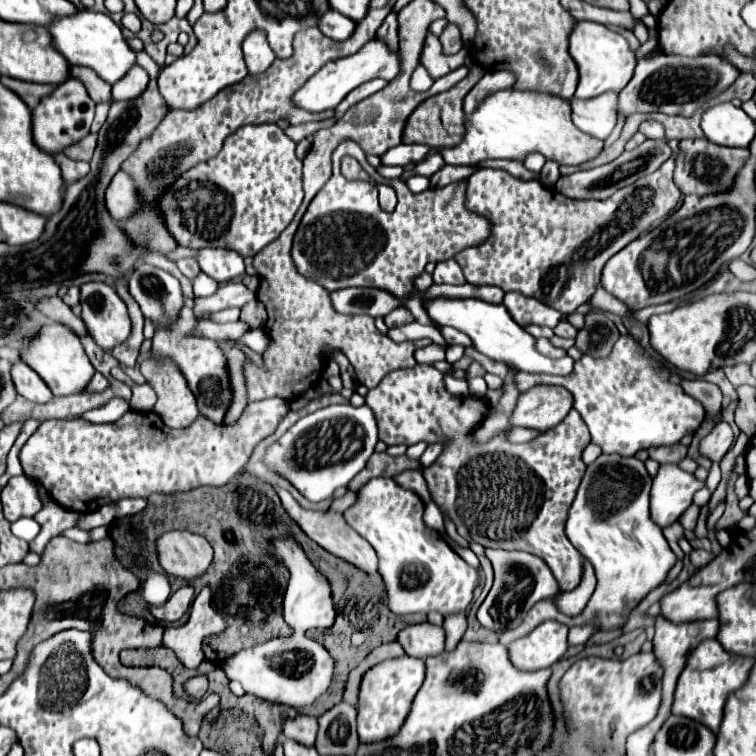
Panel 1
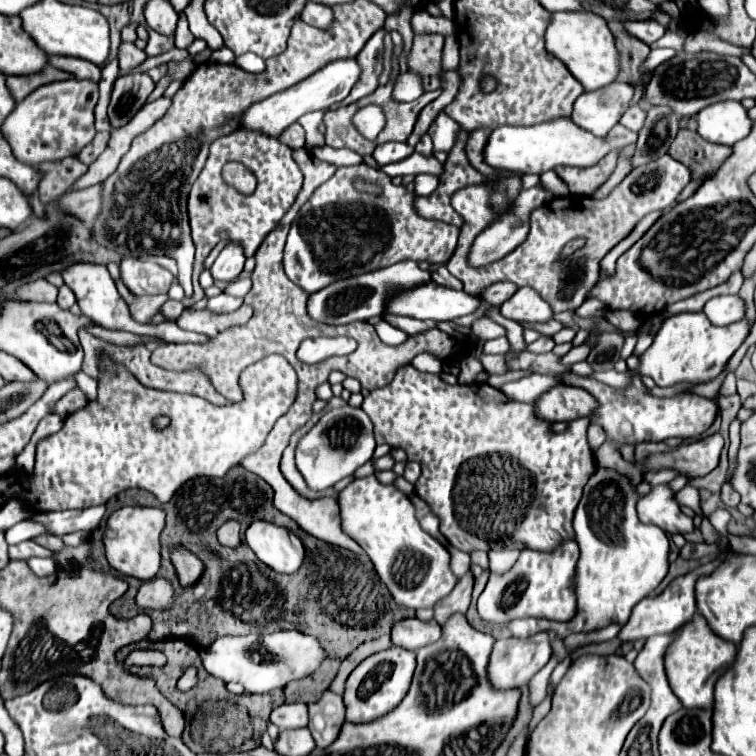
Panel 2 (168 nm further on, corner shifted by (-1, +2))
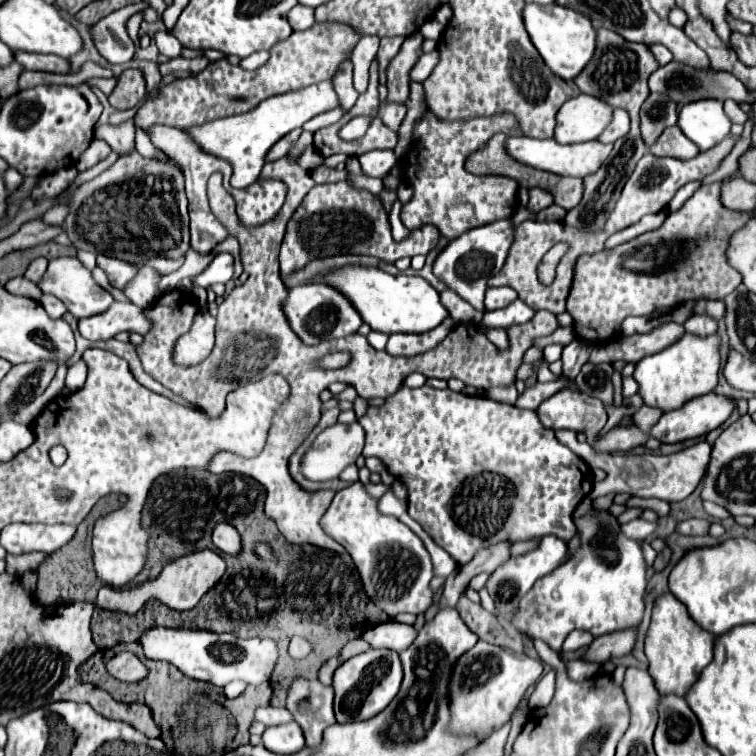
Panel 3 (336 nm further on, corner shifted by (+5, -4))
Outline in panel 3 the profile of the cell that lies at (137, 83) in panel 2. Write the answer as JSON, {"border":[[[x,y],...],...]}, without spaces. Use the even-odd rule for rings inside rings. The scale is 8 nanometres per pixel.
{"border":[[[126,70],[118,78],[118,86],[108,96],[112,108],[116,110],[130,110],[138,106],[146,98],[146,84],[138,70]]]}

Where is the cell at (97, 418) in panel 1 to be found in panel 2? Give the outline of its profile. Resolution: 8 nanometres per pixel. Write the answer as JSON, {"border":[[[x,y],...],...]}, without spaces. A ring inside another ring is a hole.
{"border":[[[80,372],[80,374],[74,376],[74,380],[78,382],[80,390],[82,390],[90,400],[96,398],[96,380],[94,380],[94,378],[90,378],[90,376],[86,376],[84,372]]]}

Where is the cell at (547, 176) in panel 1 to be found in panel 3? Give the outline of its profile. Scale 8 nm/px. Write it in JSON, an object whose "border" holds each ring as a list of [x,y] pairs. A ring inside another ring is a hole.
{"border":[[[512,218],[496,220],[490,224],[484,224],[480,228],[472,228],[464,232],[464,236],[458,236],[452,240],[436,258],[434,262],[434,274],[446,282],[446,286],[456,288],[464,300],[468,300],[476,310],[486,312],[484,308],[484,292],[486,292],[486,282],[492,278],[500,268],[504,266],[508,252],[514,242],[514,224]]]}

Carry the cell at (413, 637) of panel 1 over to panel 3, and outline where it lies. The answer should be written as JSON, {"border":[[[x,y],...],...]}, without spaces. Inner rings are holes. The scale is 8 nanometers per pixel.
{"border":[[[388,620],[388,622],[382,622],[374,628],[370,628],[364,634],[364,640],[368,640],[368,644],[372,644],[372,648],[386,648],[386,650],[402,652],[416,640],[416,636],[418,636],[418,632],[414,626],[402,624],[396,620]]]}

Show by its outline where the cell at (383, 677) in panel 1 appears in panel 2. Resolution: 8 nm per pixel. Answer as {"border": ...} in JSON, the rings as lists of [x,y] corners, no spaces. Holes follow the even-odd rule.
{"border":[[[392,646],[390,650],[380,650],[378,654],[372,654],[370,658],[364,658],[364,662],[360,662],[346,680],[346,690],[344,690],[346,720],[370,722],[394,710],[410,688],[414,668],[416,668],[414,652],[402,650],[396,646]]]}

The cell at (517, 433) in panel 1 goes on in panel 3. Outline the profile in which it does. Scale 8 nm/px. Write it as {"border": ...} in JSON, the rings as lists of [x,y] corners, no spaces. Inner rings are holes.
{"border":[[[556,430],[556,438],[568,448],[572,448],[572,452],[576,452],[592,468],[600,468],[606,472],[604,482],[594,483],[589,494],[591,499],[610,493],[628,493],[640,498],[662,498],[666,502],[680,502],[686,496],[690,496],[700,484],[700,480],[704,478],[706,466],[710,462],[710,450],[712,450],[706,442],[698,442],[690,448],[684,448],[668,456],[658,456],[658,454],[636,456],[636,454],[606,454],[606,452],[602,454],[596,452],[590,444],[580,444],[576,432],[572,430]]]}

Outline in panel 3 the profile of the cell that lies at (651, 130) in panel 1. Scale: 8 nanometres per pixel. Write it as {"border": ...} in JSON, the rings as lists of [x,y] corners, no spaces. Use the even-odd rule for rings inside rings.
{"border":[[[620,108],[620,110],[614,112],[612,124],[608,124],[606,132],[600,134],[598,140],[600,140],[600,142],[614,142],[616,138],[626,136],[628,130],[630,130],[630,116],[628,116],[628,112],[624,112],[624,110]]]}

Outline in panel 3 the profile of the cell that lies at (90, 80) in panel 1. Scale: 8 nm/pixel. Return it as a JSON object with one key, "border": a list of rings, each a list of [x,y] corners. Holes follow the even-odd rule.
{"border":[[[16,52],[14,60],[26,68],[26,70],[40,70],[40,72],[56,72],[56,74],[66,74],[70,72],[70,62],[52,56],[52,54],[28,54],[28,52]]]}

